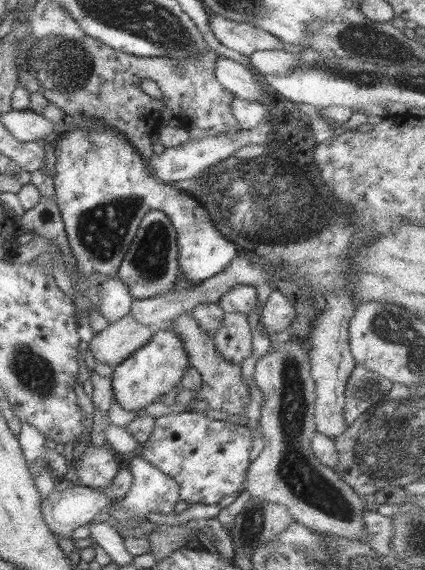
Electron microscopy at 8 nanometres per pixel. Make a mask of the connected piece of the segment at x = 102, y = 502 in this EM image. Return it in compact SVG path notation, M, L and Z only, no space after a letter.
M129 468L117 472L113 478L112 484L107 489L91 489L81 487L80 485L67 488L65 490L52 490L51 494L41 499L41 516L51 530L52 534L58 538L70 538L71 532L79 526L85 526L87 522L91 521L93 516L99 512L103 507L107 507L111 503L113 497L123 497L129 491L132 484L132 478L136 475L135 468Z

